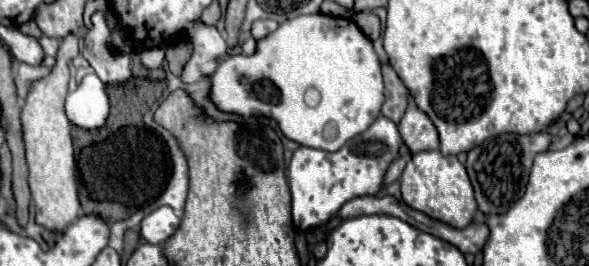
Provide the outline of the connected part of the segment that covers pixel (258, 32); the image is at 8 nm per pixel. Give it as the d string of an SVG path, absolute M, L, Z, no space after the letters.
M256 20L254 24L252 24L252 36L256 38L256 40L260 40L260 38L264 38L268 32L272 32L274 28L276 28L278 24L274 22L274 20Z

